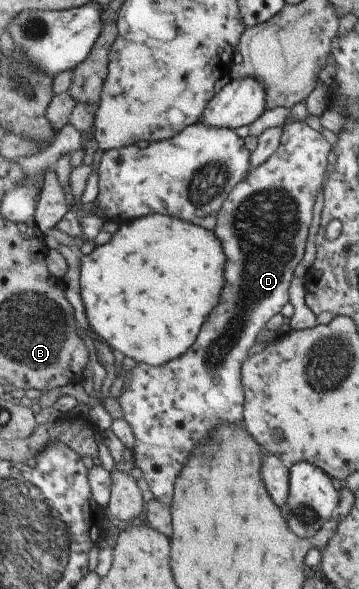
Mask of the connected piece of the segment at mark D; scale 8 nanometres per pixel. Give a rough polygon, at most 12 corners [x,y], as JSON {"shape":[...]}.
{"shape":[[308,122],[230,192],[197,343],[118,397],[156,500],[245,422],[242,366],[291,302],[334,146]]}

